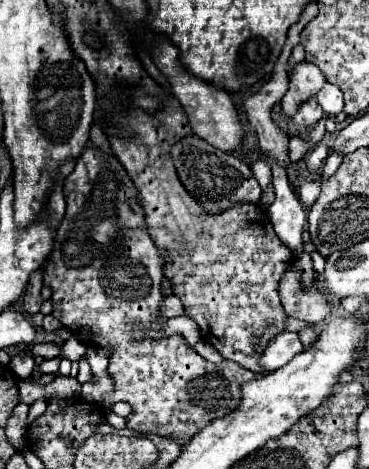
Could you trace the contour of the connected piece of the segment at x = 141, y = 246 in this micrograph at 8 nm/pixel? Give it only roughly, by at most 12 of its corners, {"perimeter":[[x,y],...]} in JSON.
{"perimeter":[[84,148],[44,268],[110,352],[126,428],[184,446],[256,374],[168,318],[166,260],[118,158]]}

